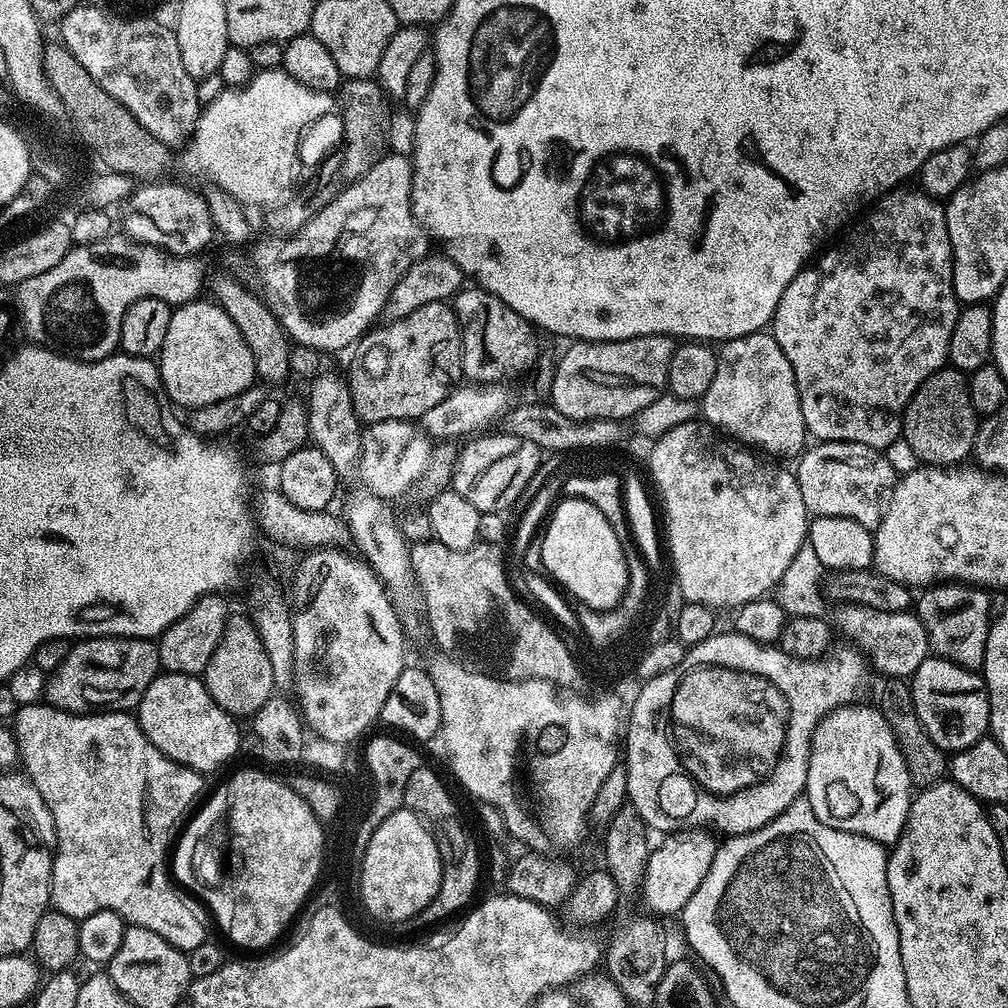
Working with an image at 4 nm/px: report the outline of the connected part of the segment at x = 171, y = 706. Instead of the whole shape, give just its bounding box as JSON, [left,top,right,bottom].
[138,672,240,774]

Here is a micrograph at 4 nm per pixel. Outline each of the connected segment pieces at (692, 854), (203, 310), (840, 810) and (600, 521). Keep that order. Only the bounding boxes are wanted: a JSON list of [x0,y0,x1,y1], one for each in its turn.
[[642,830,718,916],[158,298,258,410],[806,702,914,846],[540,499,628,612]]

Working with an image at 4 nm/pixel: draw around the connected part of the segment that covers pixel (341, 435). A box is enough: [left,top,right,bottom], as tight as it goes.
[306,374,362,478]

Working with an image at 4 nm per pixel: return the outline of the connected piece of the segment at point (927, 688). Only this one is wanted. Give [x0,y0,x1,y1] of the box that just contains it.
[910,655,989,754]

